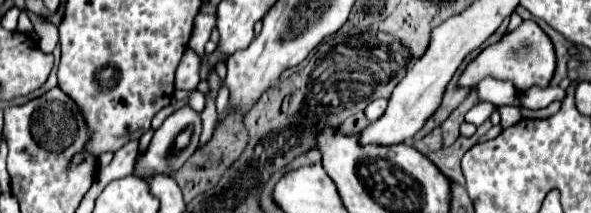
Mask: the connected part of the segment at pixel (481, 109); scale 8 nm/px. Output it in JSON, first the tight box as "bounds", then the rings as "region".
{"bounds":[466,104,491,126],"region":[[[486,104],[475,105],[468,114],[466,114],[466,122],[472,122],[476,126],[480,126],[491,114],[491,108]]]}

